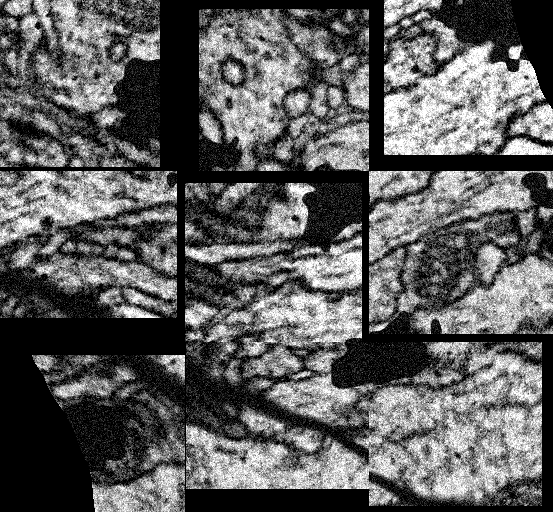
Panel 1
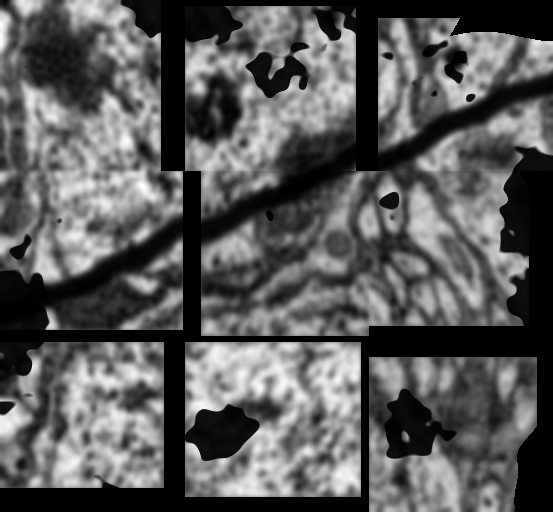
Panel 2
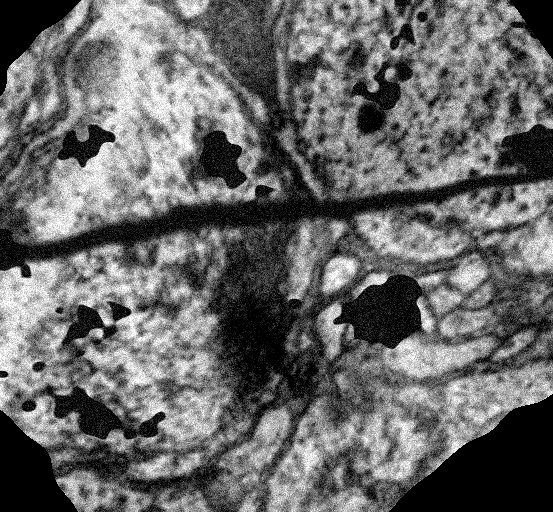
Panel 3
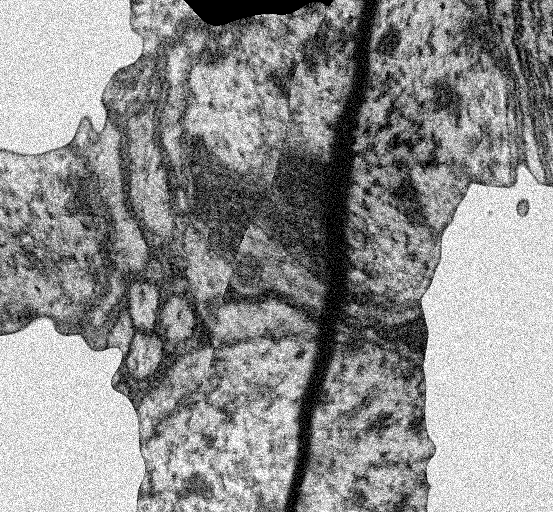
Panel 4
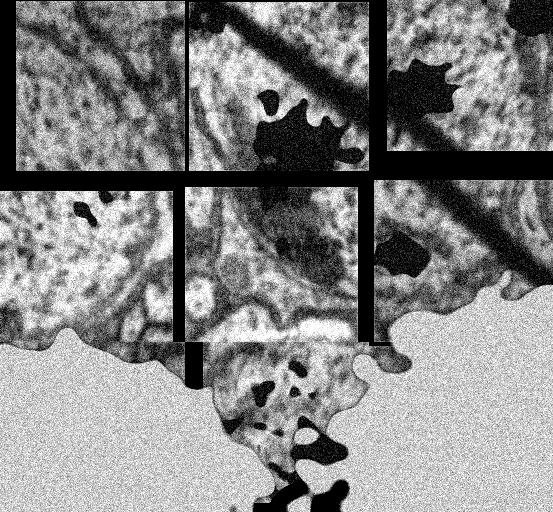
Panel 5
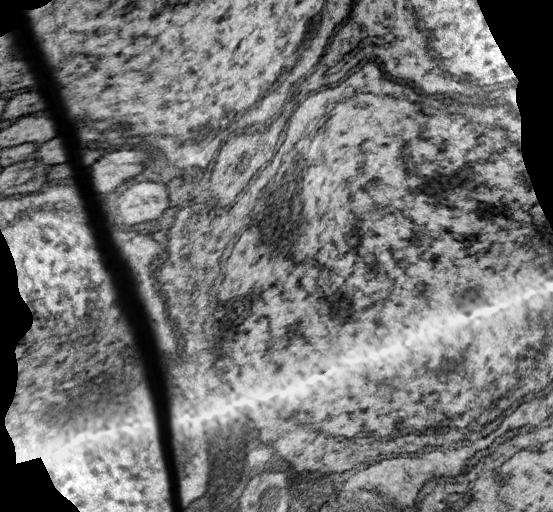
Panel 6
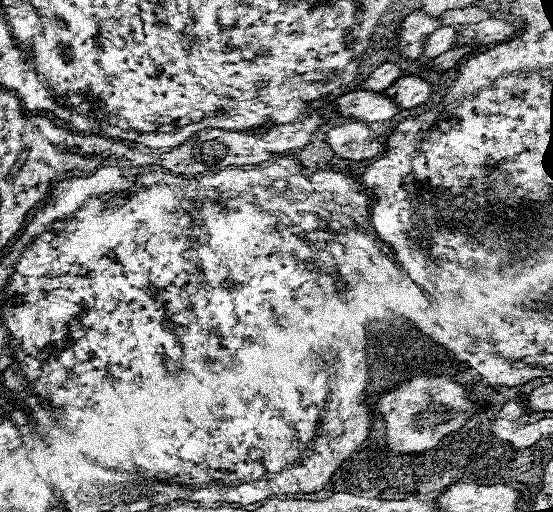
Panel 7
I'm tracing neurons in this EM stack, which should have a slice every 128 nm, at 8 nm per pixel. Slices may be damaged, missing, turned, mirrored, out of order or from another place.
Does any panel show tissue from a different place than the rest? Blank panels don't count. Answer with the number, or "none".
1

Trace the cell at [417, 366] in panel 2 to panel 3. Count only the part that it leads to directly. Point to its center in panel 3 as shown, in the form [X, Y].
[467, 274]

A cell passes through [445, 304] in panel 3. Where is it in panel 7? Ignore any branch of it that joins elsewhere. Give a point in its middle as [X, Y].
[441, 42]

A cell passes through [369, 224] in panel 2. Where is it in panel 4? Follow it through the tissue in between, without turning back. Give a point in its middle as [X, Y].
[147, 352]

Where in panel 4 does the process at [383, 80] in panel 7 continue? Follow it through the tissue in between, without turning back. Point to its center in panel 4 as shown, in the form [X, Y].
[120, 338]

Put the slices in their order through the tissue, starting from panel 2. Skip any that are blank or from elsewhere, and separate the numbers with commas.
2, 3, 4, 5, 6, 7

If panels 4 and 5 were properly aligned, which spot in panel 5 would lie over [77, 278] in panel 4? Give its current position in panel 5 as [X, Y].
[89, 247]

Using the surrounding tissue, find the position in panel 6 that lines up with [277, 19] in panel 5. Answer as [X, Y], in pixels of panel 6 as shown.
[497, 181]

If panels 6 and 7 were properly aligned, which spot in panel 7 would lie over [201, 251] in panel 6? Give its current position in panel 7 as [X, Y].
[285, 184]

